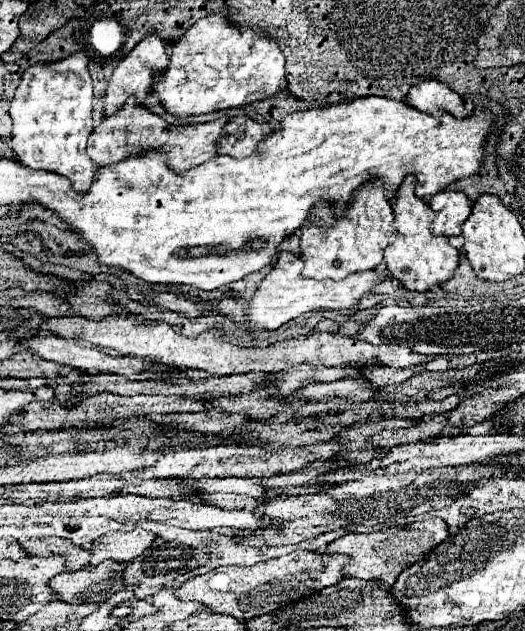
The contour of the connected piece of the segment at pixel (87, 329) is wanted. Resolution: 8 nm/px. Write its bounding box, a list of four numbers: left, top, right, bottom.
[41,316,431,374]

